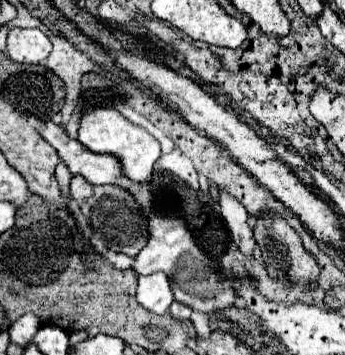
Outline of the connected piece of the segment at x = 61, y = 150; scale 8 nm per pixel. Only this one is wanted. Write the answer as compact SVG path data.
M45 121L41 123L41 137L61 155L61 159L67 163L69 171L73 175L83 175L89 183L93 185L107 185L107 183L115 183L115 185L121 185L125 189L129 189L135 197L143 199L143 201L153 201L153 191L151 191L151 185L149 183L133 183L129 177L123 175L123 169L121 169L121 161L109 153L93 153L89 149L85 149L77 139L71 139L67 135L67 131L57 125L57 123L51 123L51 121Z

